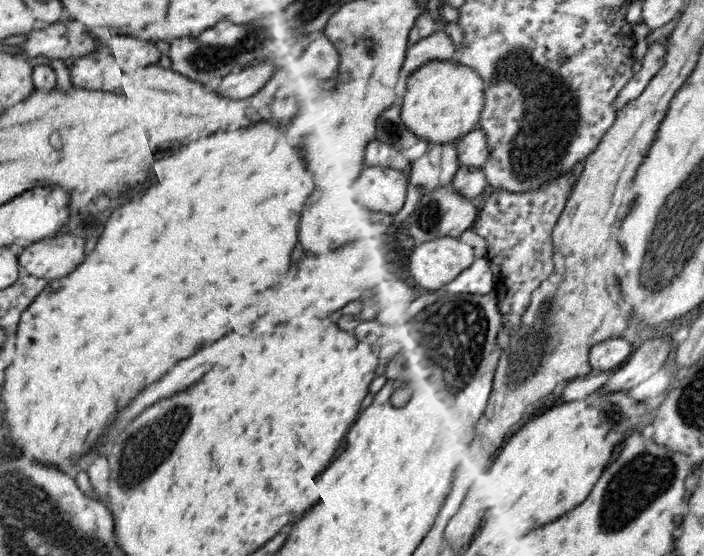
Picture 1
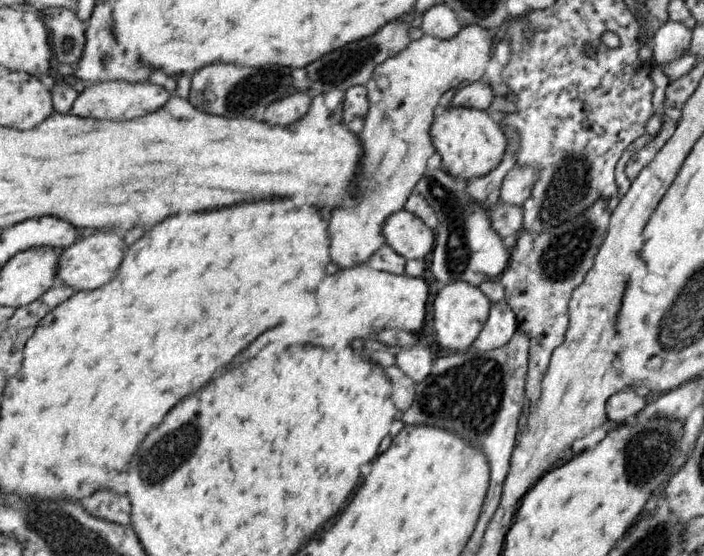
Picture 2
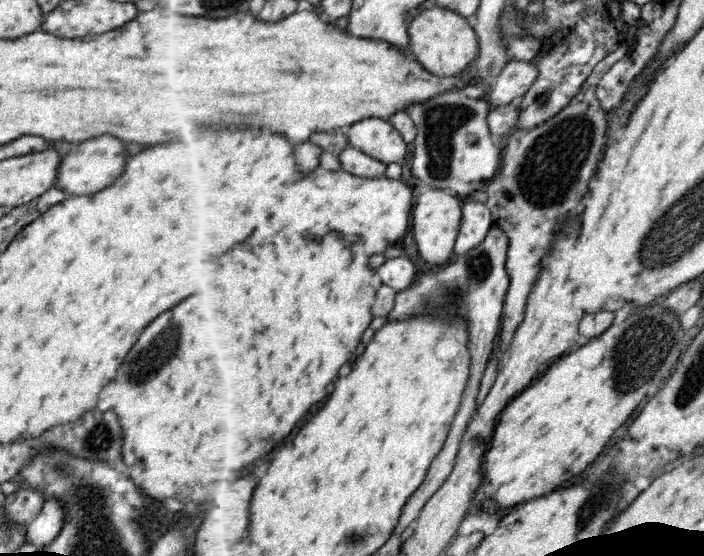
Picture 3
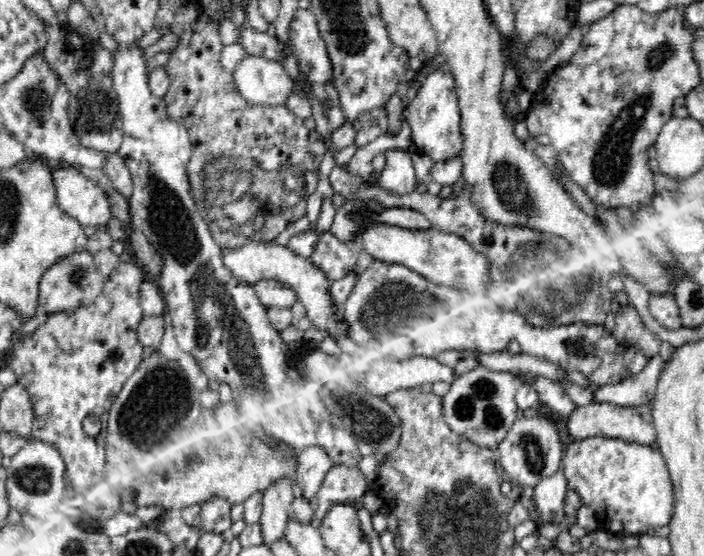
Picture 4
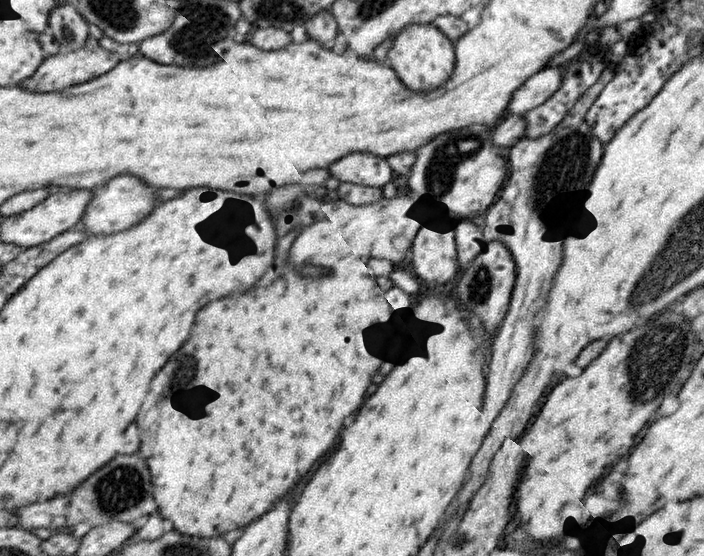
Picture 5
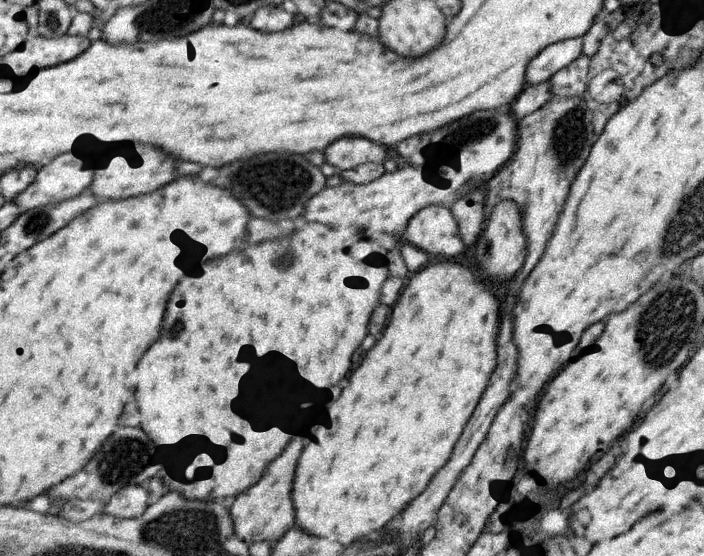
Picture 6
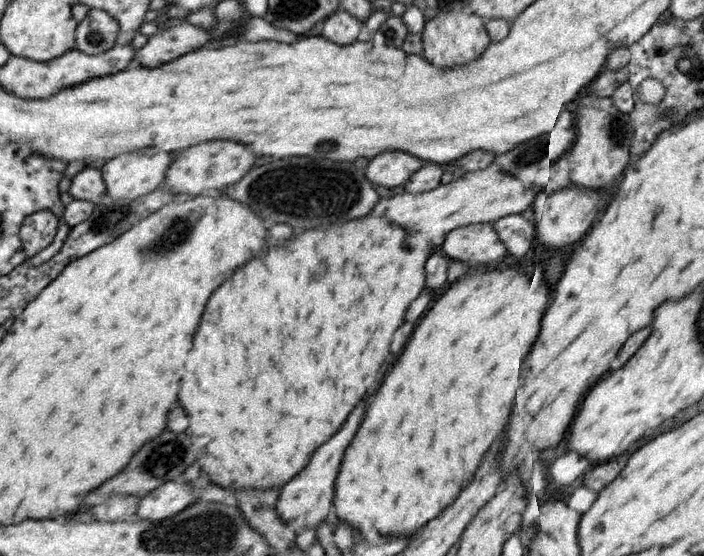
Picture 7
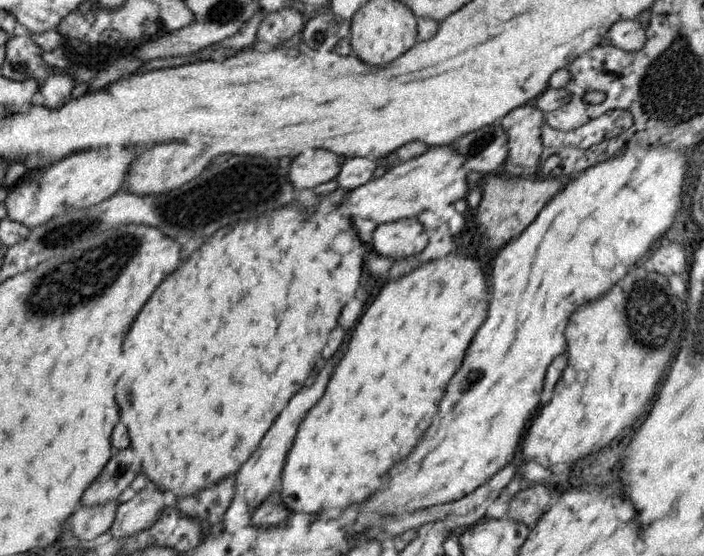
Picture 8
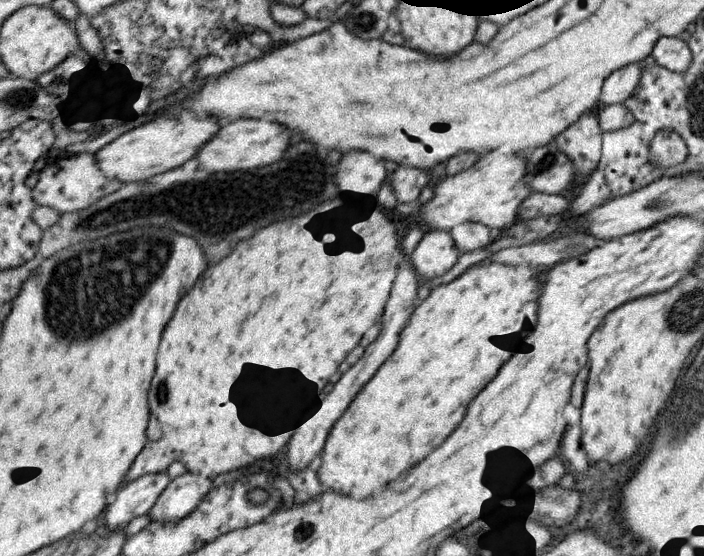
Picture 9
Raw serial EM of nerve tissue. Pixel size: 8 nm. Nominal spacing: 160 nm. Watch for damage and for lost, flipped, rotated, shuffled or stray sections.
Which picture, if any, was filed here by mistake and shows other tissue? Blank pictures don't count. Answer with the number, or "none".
4

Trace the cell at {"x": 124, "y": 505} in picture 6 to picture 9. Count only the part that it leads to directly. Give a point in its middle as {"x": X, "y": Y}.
{"x": 179, "y": 499}

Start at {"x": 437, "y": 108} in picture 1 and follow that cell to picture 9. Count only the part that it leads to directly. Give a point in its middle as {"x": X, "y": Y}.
{"x": 437, "y": 17}

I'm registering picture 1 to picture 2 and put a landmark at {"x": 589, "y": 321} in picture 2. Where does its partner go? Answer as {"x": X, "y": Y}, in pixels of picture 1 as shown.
{"x": 567, "y": 257}

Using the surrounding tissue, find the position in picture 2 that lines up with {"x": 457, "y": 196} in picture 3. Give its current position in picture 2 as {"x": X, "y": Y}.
{"x": 478, "y": 279}

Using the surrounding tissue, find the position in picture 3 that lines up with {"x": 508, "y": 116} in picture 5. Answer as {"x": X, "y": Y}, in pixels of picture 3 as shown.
{"x": 518, "y": 85}

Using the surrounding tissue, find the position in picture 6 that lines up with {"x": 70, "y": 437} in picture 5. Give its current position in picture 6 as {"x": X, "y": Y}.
{"x": 60, "y": 416}

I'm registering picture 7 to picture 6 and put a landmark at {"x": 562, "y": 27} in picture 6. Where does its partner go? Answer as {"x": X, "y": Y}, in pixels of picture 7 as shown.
{"x": 608, "y": 37}

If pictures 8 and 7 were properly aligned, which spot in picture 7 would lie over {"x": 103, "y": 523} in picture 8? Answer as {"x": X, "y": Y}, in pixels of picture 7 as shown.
{"x": 153, "y": 495}

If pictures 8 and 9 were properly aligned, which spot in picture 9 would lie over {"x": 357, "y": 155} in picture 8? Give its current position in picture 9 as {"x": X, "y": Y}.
{"x": 401, "y": 174}

